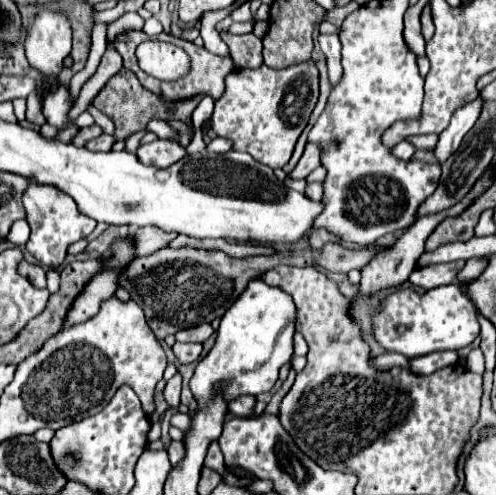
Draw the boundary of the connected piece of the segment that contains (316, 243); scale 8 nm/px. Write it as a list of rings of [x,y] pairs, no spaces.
[[[321,228],[319,230],[313,230],[311,232],[311,236],[309,236],[309,246],[311,248],[323,248],[327,242],[339,242],[339,238],[335,238],[335,236],[331,236],[329,232],[323,232]]]

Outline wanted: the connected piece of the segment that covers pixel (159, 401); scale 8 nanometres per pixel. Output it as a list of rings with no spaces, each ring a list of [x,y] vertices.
[[[162,379],[157,383],[155,387],[154,403],[156,407],[154,412],[149,416],[151,423],[155,423],[158,417],[169,408],[169,405],[163,398],[163,390],[165,388],[165,385],[166,381]]]

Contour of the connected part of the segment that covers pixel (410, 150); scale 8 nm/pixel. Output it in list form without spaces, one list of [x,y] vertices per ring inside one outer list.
[[[401,142],[393,148],[393,154],[399,156],[401,160],[409,160],[413,154],[415,154],[415,146],[411,142]]]

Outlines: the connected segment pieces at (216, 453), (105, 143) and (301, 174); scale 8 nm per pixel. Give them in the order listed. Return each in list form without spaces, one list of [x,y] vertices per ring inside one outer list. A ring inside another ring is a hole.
[[[213,442],[213,444],[209,446],[207,458],[205,458],[205,466],[211,468],[211,470],[215,470],[215,472],[219,472],[221,478],[225,478],[225,462],[223,462],[223,454],[221,454],[217,442]]]
[[[101,134],[101,136],[93,138],[93,140],[89,140],[85,146],[87,146],[89,150],[109,152],[109,150],[111,150],[111,146],[113,146],[113,142],[115,142],[115,138],[113,138],[113,136],[109,136],[109,134]]]
[[[307,144],[299,164],[293,168],[293,172],[289,174],[291,180],[299,180],[299,178],[305,178],[311,170],[315,170],[317,166],[321,166],[321,152],[319,152],[319,146],[315,144]]]

